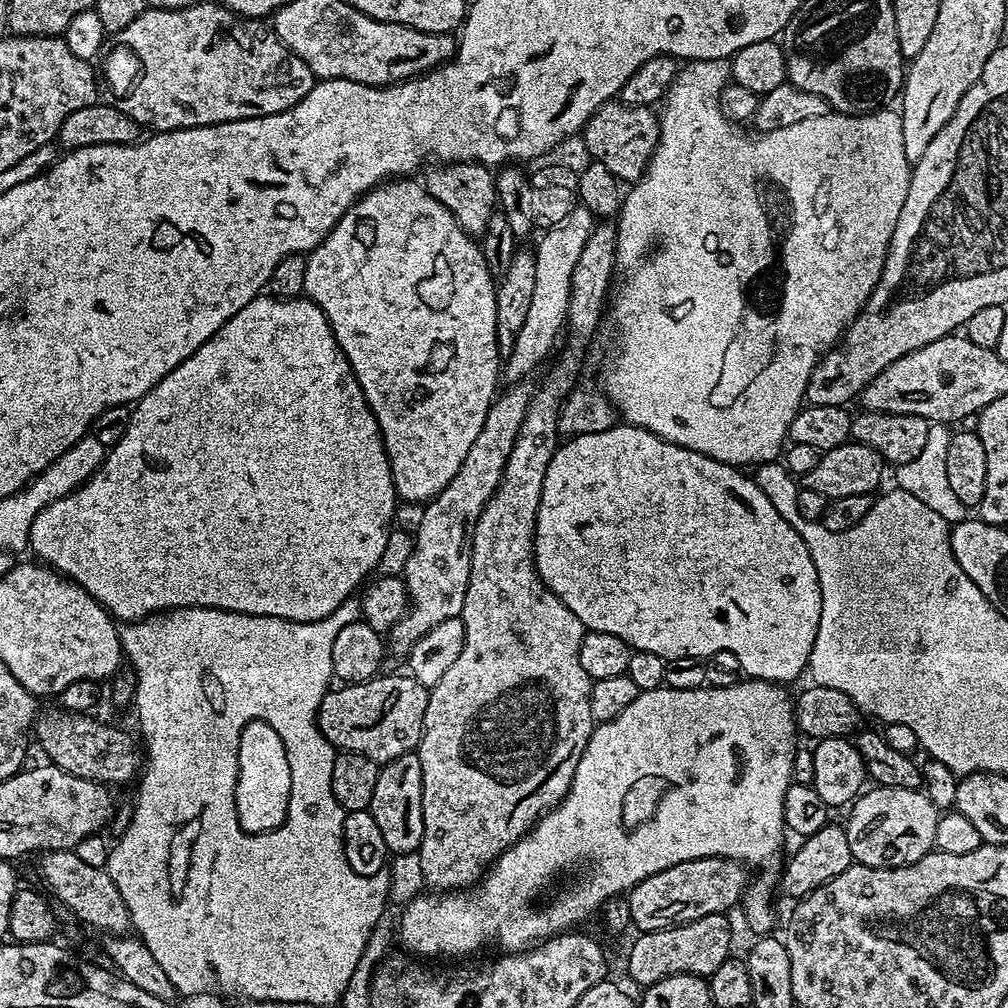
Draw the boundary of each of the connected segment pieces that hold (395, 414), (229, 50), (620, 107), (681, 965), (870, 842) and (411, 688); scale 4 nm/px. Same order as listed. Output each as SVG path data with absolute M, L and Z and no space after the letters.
M393 178L376 185L365 196L353 202L350 210L342 214L342 218L336 223L334 230L330 230L326 239L313 252L307 253L308 265L303 295L314 301L322 314L326 314L334 338L358 378L358 386L362 386L362 394L384 439L397 497L409 504L423 505L433 500L448 485L450 478L458 474L458 466L462 466L470 446L474 446L474 438L478 438L478 433L482 431L482 422L486 422L486 414L498 395L496 383L501 383L502 380L502 353L496 333L497 281L486 266L486 258L479 243L464 232L462 226L458 226L454 214L450 214L450 210L446 210L442 202L431 196L419 179L412 179L416 178Z
M200 2L189 8L154 8L149 7L138 18L134 18L134 22L130 22L130 26L126 26L122 31L115 33L111 37L110 47L103 53L102 61L104 60L104 72L102 68L102 80L108 83L108 92L111 103L116 105L118 110L122 110L130 118L134 118L137 124L145 129L151 130L153 133L169 132L170 130L178 130L179 128L197 128L198 126L210 126L211 124L224 124L228 120L245 120L246 118L254 118L255 116L269 116L270 114L278 114L282 110L286 110L290 106L294 106L302 98L306 98L306 94L310 94L314 83L314 77L310 66L306 66L306 62L302 62L302 58L298 58L298 54L294 54L286 45L277 38L273 27L266 23L262 23L260 28L264 26L264 32L272 32L269 36L264 36L264 54L268 54L268 62L264 62L264 66L260 68L248 68L250 60L248 58L240 58L240 52L246 50L236 50L236 46L232 48L232 42L220 42L216 46L210 46L210 36L212 36L212 28L210 26L226 26L226 18L222 14L216 14L214 10L214 2L212 2L212 10L204 10L204 2L202 2L202 10L200 10Z
M621 102L603 104L584 123L584 148L593 161L600 161L617 181L635 182L646 170L660 137L658 116L651 107L628 107Z
M725 913L706 914L706 918L691 920L673 928L653 932L640 932L628 952L628 976L639 986L662 982L662 978L674 974L694 974L710 977L722 962L730 958L732 928Z
M872 786L852 801L847 812L844 829L846 838L850 838L850 854L857 864L901 868L935 849L934 830L938 830L941 813L930 802L927 791Z
M381 674L365 684L344 684L333 687L322 698L320 709L316 715L318 726L322 734L329 740L333 748L357 752L366 758L375 760L383 766L388 761L398 758L407 752L416 752L420 747L420 739L424 733L424 719L426 718L426 702L429 689L422 686L410 674L404 676L387 676Z

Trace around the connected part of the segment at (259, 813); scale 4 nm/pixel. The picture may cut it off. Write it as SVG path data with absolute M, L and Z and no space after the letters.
M251 720L239 738L238 770L236 771L235 812L241 831L256 835L273 832L290 816L293 778L282 738L269 723Z

